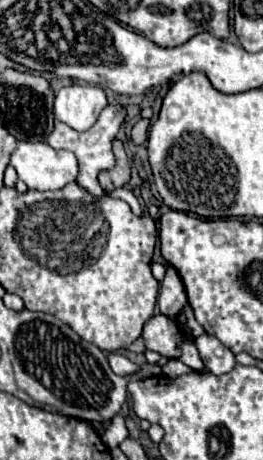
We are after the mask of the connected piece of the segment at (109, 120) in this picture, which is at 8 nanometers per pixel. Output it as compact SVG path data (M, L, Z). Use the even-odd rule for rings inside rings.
M109 104L109 106L101 112L99 120L97 120L87 132L77 132L77 130L69 128L69 126L63 124L63 122L55 122L55 128L53 128L53 132L49 134L49 138L47 138L47 144L49 144L51 148L71 150L71 152L77 156L77 160L79 160L77 184L79 184L83 190L87 190L89 194L95 194L97 197L107 195L114 198L121 198L121 200L125 200L125 202L131 206L131 210L135 216L143 216L143 210L141 210L141 206L139 206L139 202L137 202L137 198L133 196L131 190L116 189L111 192L103 192L98 182L98 175L101 170L109 170L111 166L115 166L115 156L113 156L111 144L113 144L113 140L115 140L115 136L117 136L117 132L119 132L123 120L125 120L125 108L123 108L121 104Z

